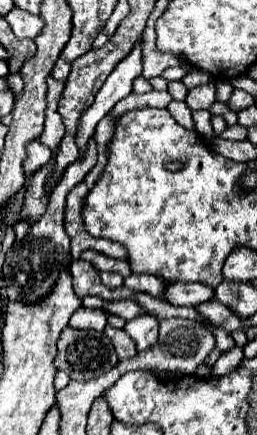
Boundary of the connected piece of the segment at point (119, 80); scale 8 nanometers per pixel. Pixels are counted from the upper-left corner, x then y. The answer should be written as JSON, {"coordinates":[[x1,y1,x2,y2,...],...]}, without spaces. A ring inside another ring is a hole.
{"coordinates":[[141,41,133,47,129,57,125,57,113,73,107,77,103,89,97,93,93,105,85,109,81,115,81,129,77,129,77,145,81,145,81,155,85,153,85,145,95,133,97,123,115,107,115,103,131,93,133,79,141,75]]}

